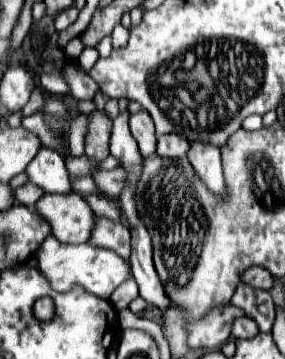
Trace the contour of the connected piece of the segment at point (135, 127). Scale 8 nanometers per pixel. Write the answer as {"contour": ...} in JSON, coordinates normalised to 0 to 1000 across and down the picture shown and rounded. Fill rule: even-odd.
{"contour":[[[512,309],[456,326],[456,359],[484,398],[484,421],[498,437],[533,437],[547,426],[547,365],[533,326]]]}

